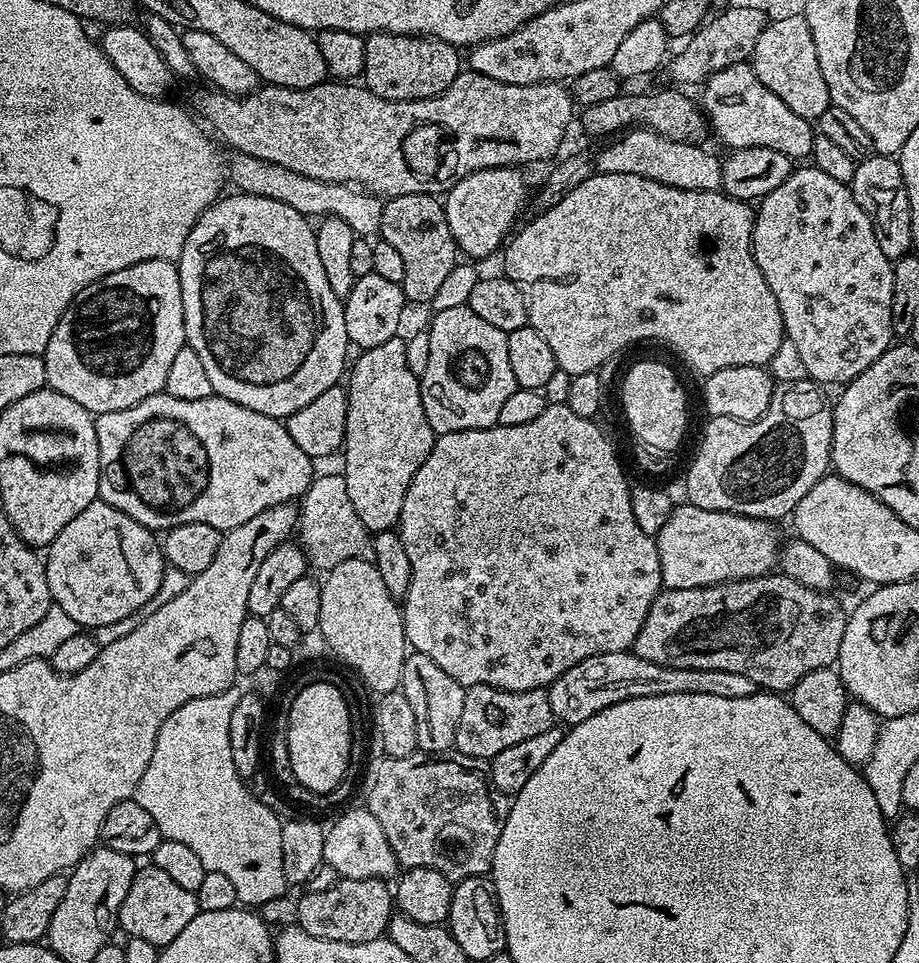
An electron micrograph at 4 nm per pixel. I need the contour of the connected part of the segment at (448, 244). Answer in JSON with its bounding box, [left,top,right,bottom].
[379,192,458,302]

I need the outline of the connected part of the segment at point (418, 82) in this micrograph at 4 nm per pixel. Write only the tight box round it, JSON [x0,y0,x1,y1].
[362,32,462,102]

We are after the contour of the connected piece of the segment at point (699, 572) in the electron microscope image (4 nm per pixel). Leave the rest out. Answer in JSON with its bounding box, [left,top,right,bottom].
[654,502,782,590]

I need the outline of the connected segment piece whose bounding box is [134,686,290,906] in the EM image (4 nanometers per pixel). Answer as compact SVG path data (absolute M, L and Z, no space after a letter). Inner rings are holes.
M233 686L222 694L210 694L206 698L194 698L190 702L186 702L186 706L178 706L178 710L174 710L174 714L170 714L170 718L166 718L162 730L158 730L158 742L154 742L154 754L150 754L150 766L146 766L146 774L142 774L142 782L138 782L134 798L138 802L138 806L142 806L142 810L149 812L150 818L154 818L154 822L158 825L158 830L163 839L182 842L202 861L205 872L222 874L226 877L234 886L234 894L241 905L260 906L256 904L268 904L271 900L278 899L284 891L289 891L290 885L286 875L283 873L282 820L272 813L270 805L263 804L263 802L247 788L249 785L240 778L234 768L233 759L230 756L230 714L233 713L234 706L238 705L242 695L241 689L238 689L239 687Z

